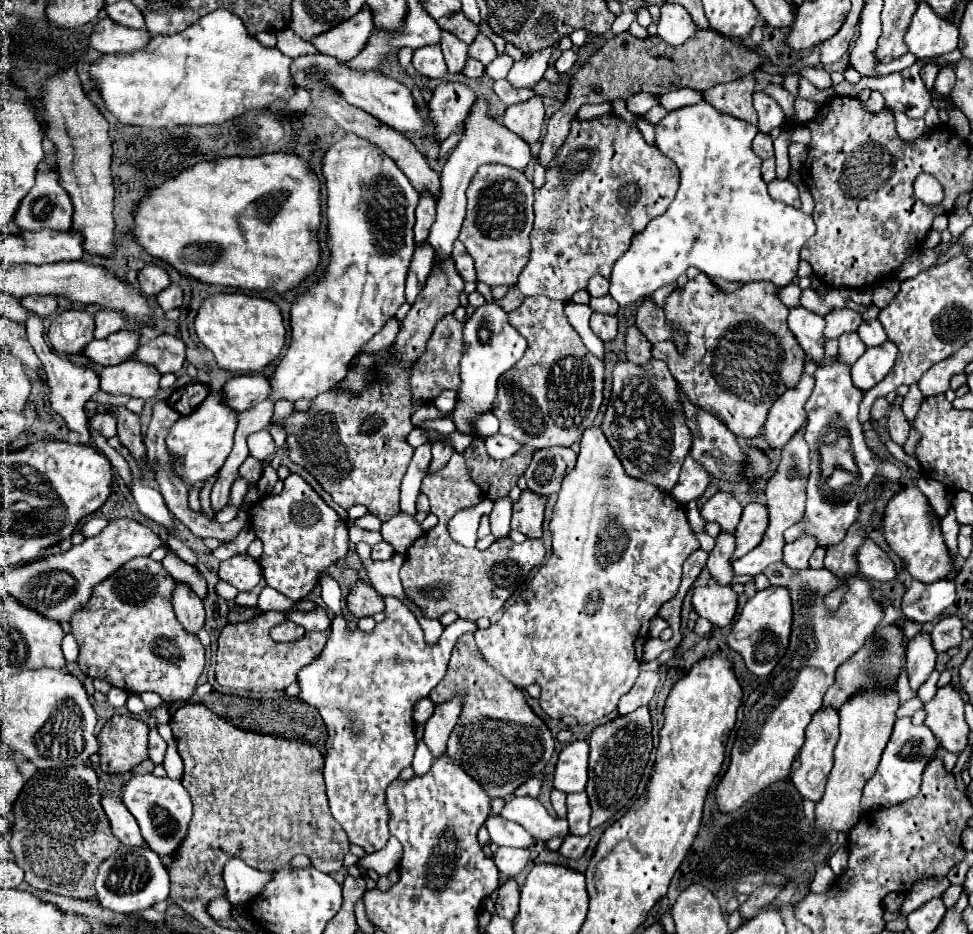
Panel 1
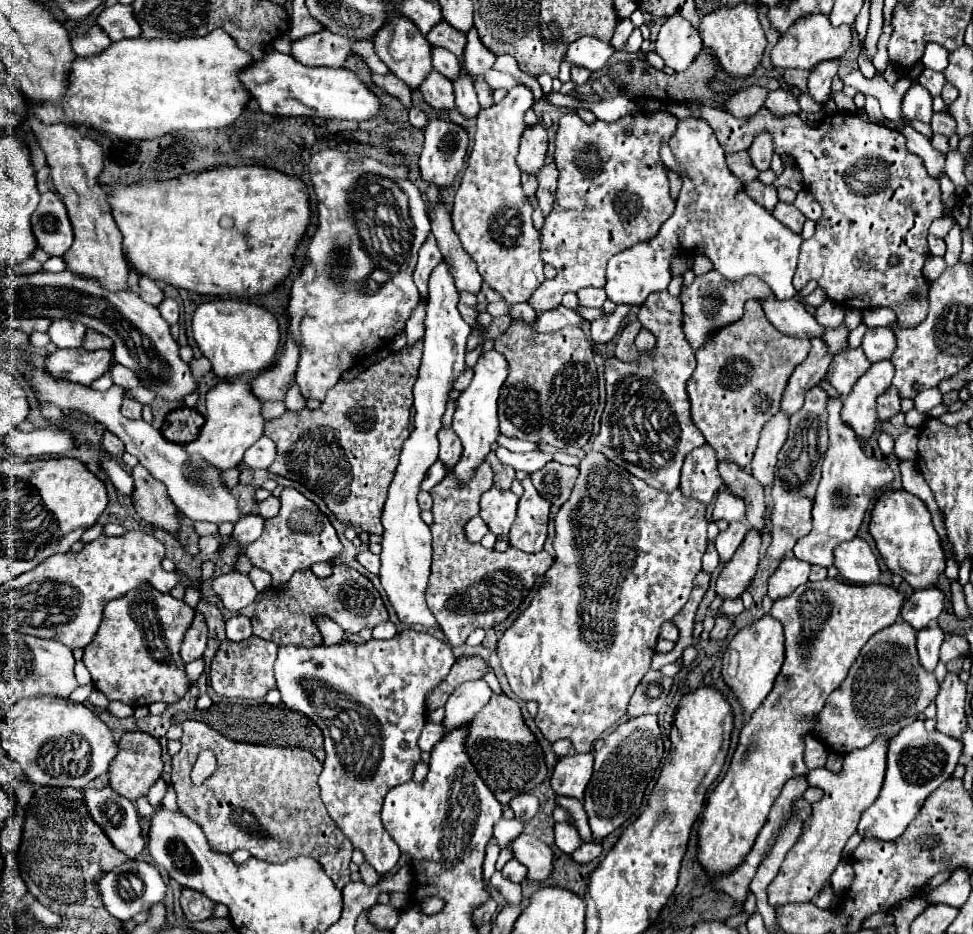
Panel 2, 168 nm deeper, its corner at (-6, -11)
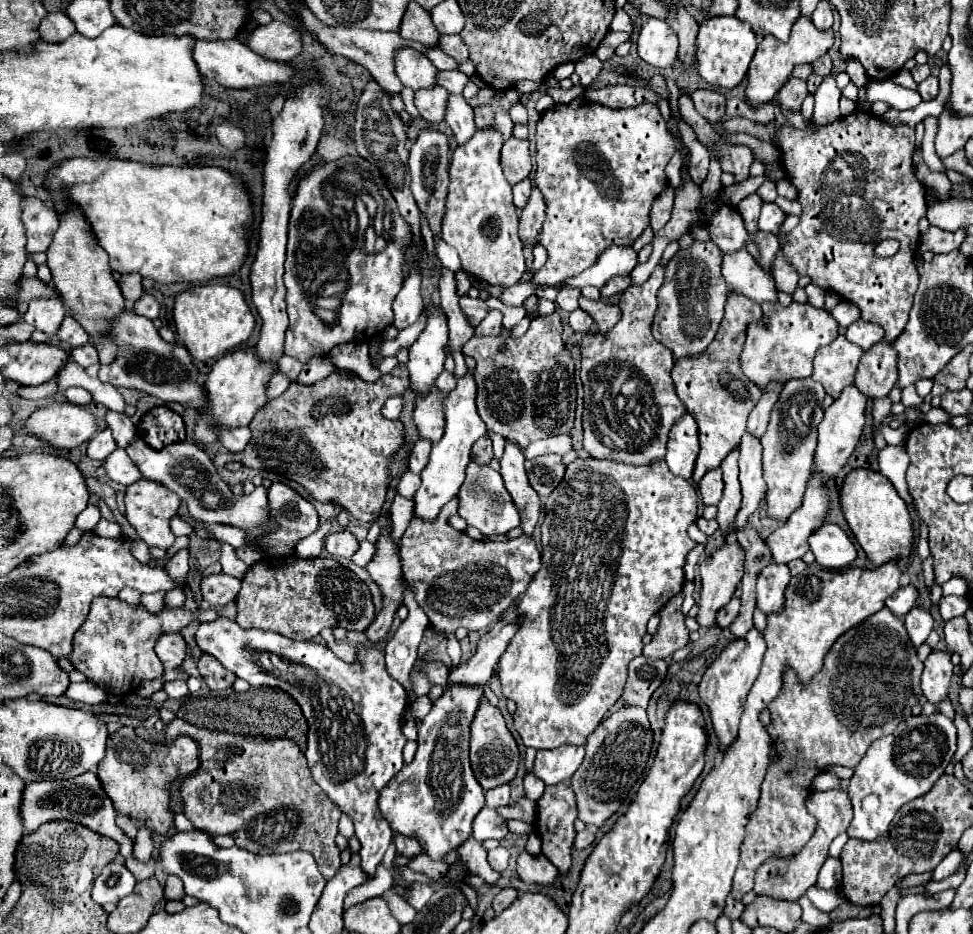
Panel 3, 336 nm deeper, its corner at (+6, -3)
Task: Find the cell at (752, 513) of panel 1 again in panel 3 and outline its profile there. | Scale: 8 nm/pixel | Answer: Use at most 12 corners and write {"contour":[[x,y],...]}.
{"contour":[[726,543],[700,563],[696,621],[708,629],[744,575],[744,551]]}

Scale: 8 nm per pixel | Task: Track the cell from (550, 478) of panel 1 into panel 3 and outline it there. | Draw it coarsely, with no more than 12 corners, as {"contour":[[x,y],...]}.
{"contour":[[560,455],[526,461],[530,485],[540,497],[556,489],[566,465]]}

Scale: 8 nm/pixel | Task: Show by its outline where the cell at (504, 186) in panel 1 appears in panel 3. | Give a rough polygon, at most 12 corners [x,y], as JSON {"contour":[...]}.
{"contour":[[502,135],[452,155],[444,241],[462,271],[512,287],[526,271]]}

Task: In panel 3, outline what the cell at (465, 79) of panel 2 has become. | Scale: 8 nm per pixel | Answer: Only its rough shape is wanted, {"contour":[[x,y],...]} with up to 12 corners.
{"contour":[[450,95],[446,123],[458,145],[476,133],[474,111]]}

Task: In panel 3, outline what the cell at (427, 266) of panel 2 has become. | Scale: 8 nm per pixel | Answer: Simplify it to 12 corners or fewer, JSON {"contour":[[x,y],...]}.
{"contour":[[420,273],[404,281],[394,301],[394,327],[412,325],[424,309]]}

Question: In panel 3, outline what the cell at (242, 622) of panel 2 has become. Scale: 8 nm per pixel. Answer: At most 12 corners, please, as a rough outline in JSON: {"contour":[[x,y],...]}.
{"contour":[[218,617],[194,641],[308,721],[312,777],[354,821],[362,873],[392,839],[406,691],[384,651]]}

